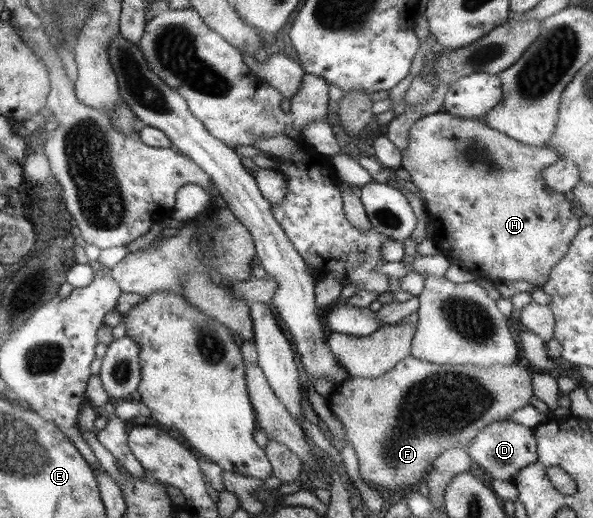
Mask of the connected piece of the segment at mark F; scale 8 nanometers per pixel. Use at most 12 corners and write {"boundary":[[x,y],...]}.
{"boundary":[[408,355],[327,405],[366,483],[432,461],[533,397],[517,364]]}

